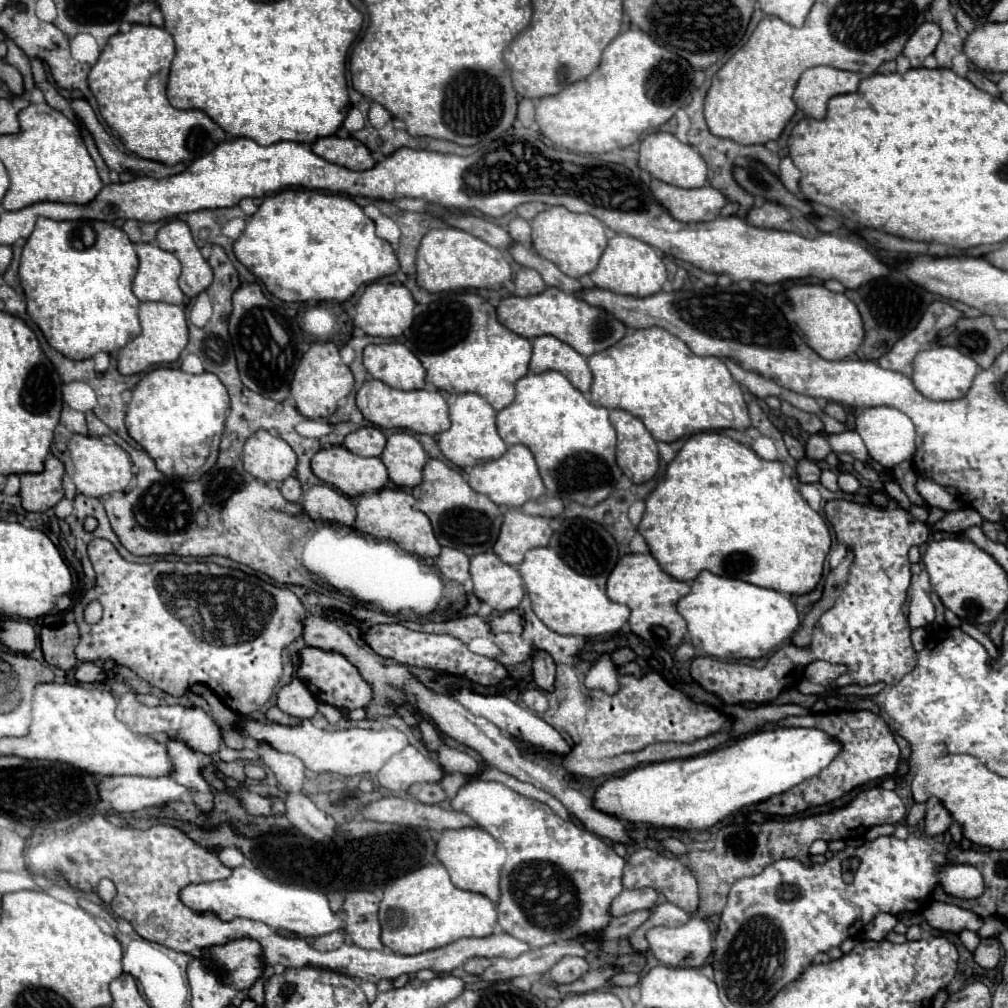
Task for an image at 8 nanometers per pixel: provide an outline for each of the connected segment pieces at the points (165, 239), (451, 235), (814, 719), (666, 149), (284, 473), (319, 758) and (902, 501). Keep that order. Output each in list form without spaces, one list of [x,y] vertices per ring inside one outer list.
[[[172,219],[162,225],[156,235],[156,243],[160,249],[174,253],[182,263],[180,289],[186,297],[194,299],[212,283],[212,269],[196,247],[192,233],[184,221]]]
[[[442,227],[430,229],[420,243],[416,255],[416,275],[418,285],[430,293],[440,291],[460,291],[460,289],[500,289],[504,281],[512,277],[512,269],[504,255],[488,245],[486,241],[456,229],[456,227]]]
[[[832,711],[832,713],[810,713],[804,717],[786,717],[778,725],[804,725],[804,727],[816,727],[824,729],[826,733],[832,733],[832,737],[840,739],[844,745],[844,751],[828,765],[828,769],[820,771],[816,777],[810,777],[808,781],[802,781],[800,785],[792,787],[788,793],[770,797],[764,803],[752,805],[750,811],[758,809],[770,815],[794,815],[806,811],[810,805],[826,805],[834,799],[840,799],[844,793],[852,791],[854,787],[866,785],[874,779],[880,779],[884,775],[892,775],[898,767],[900,749],[894,741],[894,735],[888,731],[886,723],[874,715],[872,711]]]
[[[650,133],[642,139],[640,143],[640,159],[638,165],[648,171],[652,177],[668,183],[668,185],[676,185],[676,187],[684,187],[684,189],[694,189],[694,187],[704,187],[708,183],[706,177],[706,163],[700,157],[700,153],[696,153],[696,149],[692,149],[692,145],[688,143],[680,143],[672,133]]]
[[[258,429],[244,443],[244,469],[266,483],[280,483],[296,469],[294,449],[278,435],[270,435],[266,429]]]
[[[304,719],[298,727],[286,727],[270,721],[240,721],[240,729],[250,735],[256,741],[268,741],[274,749],[280,749],[284,753],[292,753],[304,761],[304,765],[316,773],[340,773],[340,775],[362,775],[362,773],[376,773],[376,757],[386,759],[386,755],[394,755],[404,747],[404,733],[394,729],[394,741],[390,749],[390,735],[388,729],[382,731],[364,731],[364,728],[336,729],[336,731],[324,731],[316,729],[310,719]]]
[[[889,480],[885,483],[885,491],[890,497],[893,497],[897,501],[900,507],[908,511],[910,510],[912,503],[910,502],[902,488],[898,485],[898,483]]]

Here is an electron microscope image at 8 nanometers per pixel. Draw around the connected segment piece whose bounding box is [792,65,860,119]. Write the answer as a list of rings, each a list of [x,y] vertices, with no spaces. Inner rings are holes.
[[[820,65],[802,73],[792,99],[808,117],[822,119],[826,115],[828,99],[842,93],[854,93],[858,89],[858,83],[858,73]]]

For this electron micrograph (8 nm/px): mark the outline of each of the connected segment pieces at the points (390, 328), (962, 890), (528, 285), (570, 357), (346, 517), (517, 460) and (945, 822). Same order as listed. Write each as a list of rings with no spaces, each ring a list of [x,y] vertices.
[[[370,283],[366,285],[362,297],[356,305],[354,325],[360,327],[366,335],[374,337],[400,337],[414,321],[414,299],[404,285],[392,283]]]
[[[948,865],[944,867],[944,891],[962,899],[976,899],[984,891],[984,881],[972,865]]]
[[[522,267],[516,277],[514,277],[514,295],[518,297],[526,297],[526,295],[536,295],[536,293],[542,293],[546,289],[544,285],[544,279],[540,277],[540,273],[536,273],[534,269],[528,269],[528,267]]]
[[[542,335],[532,341],[530,371],[544,373],[550,369],[560,371],[582,393],[590,391],[592,373],[588,369],[586,359],[578,351],[574,351],[568,343],[562,343],[552,335]]]
[[[328,485],[310,487],[304,493],[302,507],[312,519],[320,521],[336,521],[337,524],[352,527],[356,519],[356,509],[352,501]]]
[[[512,445],[500,459],[470,467],[468,469],[468,485],[478,493],[488,495],[496,505],[506,505],[506,507],[520,507],[522,503],[544,495],[542,477],[538,473],[534,455],[526,445]]]
[[[936,801],[926,811],[926,817],[924,817],[924,833],[930,835],[930,837],[940,835],[940,833],[944,833],[950,827],[950,823],[952,823],[950,813],[942,807],[940,801]]]

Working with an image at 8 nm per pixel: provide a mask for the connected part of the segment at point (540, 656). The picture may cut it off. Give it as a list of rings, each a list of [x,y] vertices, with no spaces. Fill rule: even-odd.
[[[536,651],[532,655],[532,675],[534,681],[540,689],[552,691],[554,689],[554,675],[556,675],[556,665],[546,651]]]

